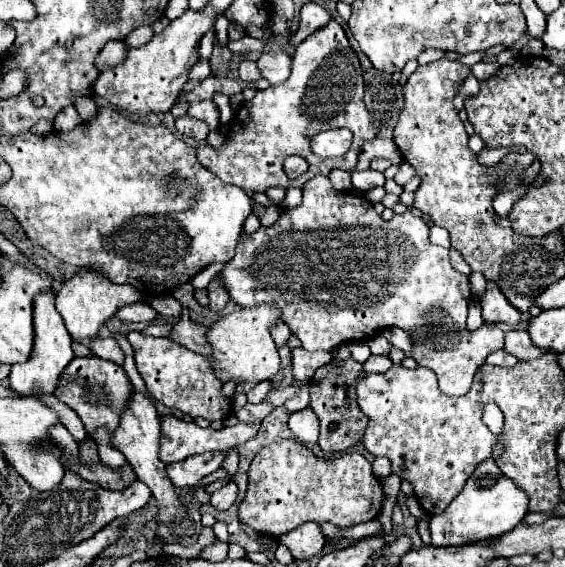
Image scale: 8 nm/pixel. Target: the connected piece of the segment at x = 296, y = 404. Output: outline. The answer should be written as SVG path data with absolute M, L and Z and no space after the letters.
M302 386L302 390L300 390L298 396L292 396L288 402L284 402L284 406L288 408L288 412L304 410L308 404L310 404L310 398L308 398L308 386Z

